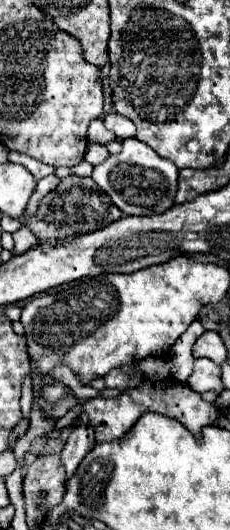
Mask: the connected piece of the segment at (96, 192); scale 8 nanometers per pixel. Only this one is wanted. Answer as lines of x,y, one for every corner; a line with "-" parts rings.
69,174
67,178
61,178
59,186
51,190
41,202
37,212
23,222
25,228
31,228
31,232
37,236
37,242
63,242
75,234
89,234
99,228
105,228
107,224
119,220
123,214
115,204
111,204
109,196
91,180
89,176
75,176

